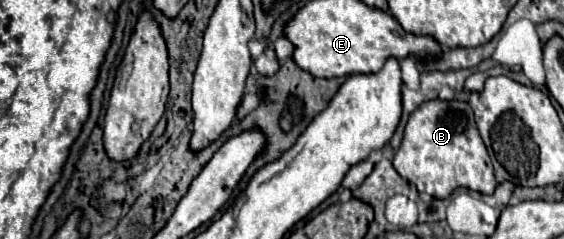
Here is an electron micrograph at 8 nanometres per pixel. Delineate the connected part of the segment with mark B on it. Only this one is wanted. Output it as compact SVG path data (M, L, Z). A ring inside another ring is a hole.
M430 100L430 102L422 104L416 112L412 112L406 132L404 132L402 146L394 158L394 168L398 170L398 174L404 180L414 184L418 188L418 192L426 192L432 198L448 198L456 188L470 188L470 190L476 190L482 194L492 194L496 188L494 168L492 168L490 156L488 156L488 150L478 134L474 114L472 114L472 108L468 106L468 102Z

